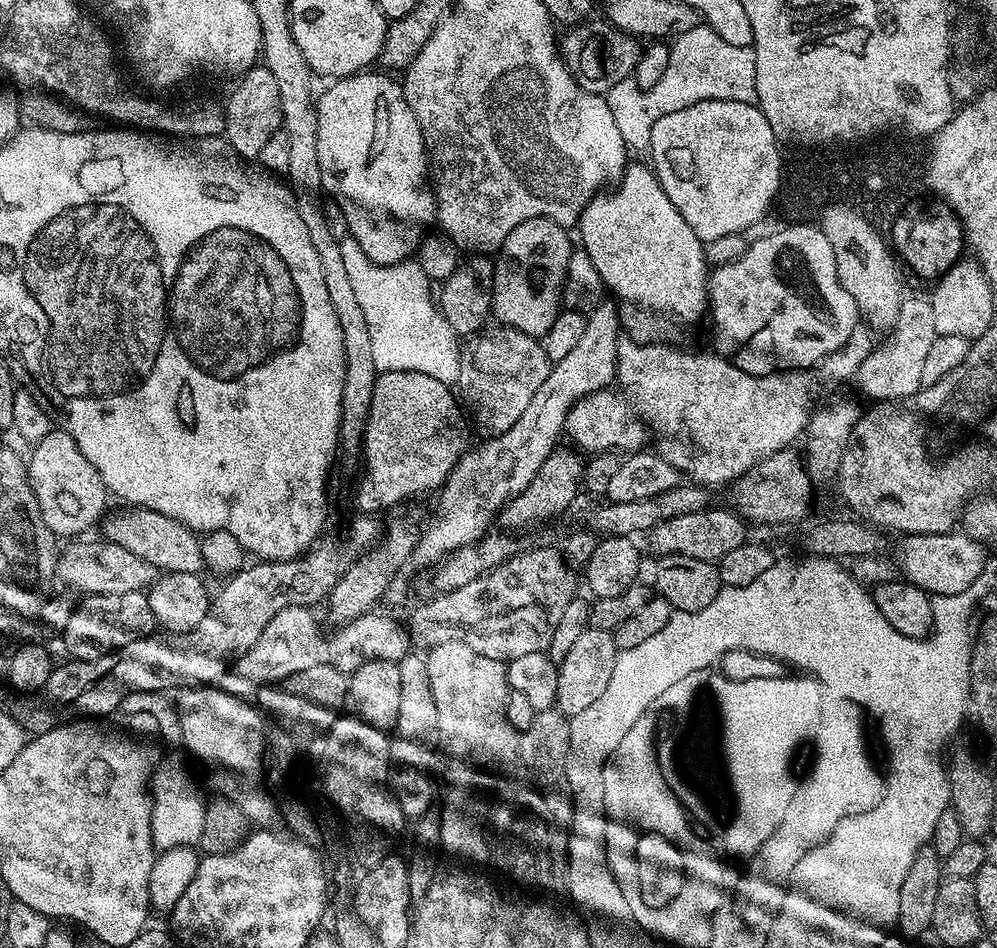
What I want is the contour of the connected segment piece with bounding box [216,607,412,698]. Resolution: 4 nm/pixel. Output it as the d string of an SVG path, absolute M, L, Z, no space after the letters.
M286 607L274 614L254 646L219 676L217 687L230 695L244 698L265 684L280 683L292 674L311 667L330 665L348 676L369 660L399 662L411 651L407 627L401 621L399 623L378 614L379 611L367 612L353 622L341 625L335 631L338 633L330 638L326 638L318 627L312 626L316 618L311 612L309 607Z

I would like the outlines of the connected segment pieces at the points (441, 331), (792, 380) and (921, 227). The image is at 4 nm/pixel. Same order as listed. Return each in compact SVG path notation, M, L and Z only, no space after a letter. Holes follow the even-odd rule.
M349 235L340 240L340 249L350 286L354 290L354 298L358 298L358 310L362 310L362 318L368 327L370 354L374 354L377 373L417 372L430 374L430 378L438 378L438 382L443 384L455 385L459 378L462 344L450 322L446 322L446 318L440 313L433 285L418 260L409 258L397 264L375 264L370 258L366 258L366 254L362 254L362 246L358 246L354 237Z
M858 330L844 346L836 351L835 356L828 356L824 360L819 360L818 363L803 370L781 370L778 372L771 372L765 376L755 376L754 374L746 374L746 370L738 370L738 366L734 366L724 356L717 356L711 351L708 352L679 352L676 348L671 348L668 342L661 342L658 344L643 344L642 342L634 342L627 338L622 338L618 342L618 362L616 363L616 379L615 383L618 385L619 391L623 392L629 400L632 401L632 407L636 409L636 413L640 419L644 421L645 425L653 433L656 432L660 435L660 447L658 453L665 459L670 466L677 469L680 474L683 474L689 481L695 482L701 486L713 486L712 484L725 484L731 485L742 474L749 472L752 467L759 460L764 460L767 456L773 456L776 452L783 452L792 444L796 439L801 439L802 433L808 426L810 417L810 409L808 407L812 404L812 392L816 392L820 388L820 384L826 391L832 392L839 384L844 384L853 379L859 367L862 366L866 358L869 358L872 350L874 349L874 342L867 336L869 333L864 330ZM848 356L848 361L841 366L840 372L836 369L836 362L844 360Z
M940 199L937 204L931 204L929 201L918 204L915 208L910 207L896 226L892 246L901 261L904 260L916 275L937 280L961 259L966 237L956 212Z

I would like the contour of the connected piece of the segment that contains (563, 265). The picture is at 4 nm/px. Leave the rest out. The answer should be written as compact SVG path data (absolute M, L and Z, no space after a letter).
M530 218L507 235L495 261L493 317L501 324L542 338L560 313L565 272L574 251L569 232L546 218Z

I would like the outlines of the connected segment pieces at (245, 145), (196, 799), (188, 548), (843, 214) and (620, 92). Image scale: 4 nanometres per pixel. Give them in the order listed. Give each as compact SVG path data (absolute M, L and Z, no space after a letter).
M257 66L245 72L235 84L236 89L229 94L228 104L224 108L224 136L237 157L252 162L260 157L266 142L270 142L270 138L274 138L274 134L282 128L278 82L268 68Z
M161 759L152 773L152 841L157 850L187 848L200 844L202 822L206 822L206 796L200 793L196 776L180 760Z
M129 507L128 512L116 512L105 515L102 520L103 539L117 543L123 549L130 550L135 557L150 562L151 566L164 572L181 572L182 574L200 574L205 571L202 558L201 537L193 528L188 528L166 514L158 514L149 508Z
M828 204L823 212L818 227L822 234L826 234L830 246L834 246L834 262L838 266L842 286L846 286L850 298L854 298L863 323L868 323L869 329L877 328L882 334L887 333L896 324L902 301L900 272L896 269L898 262L893 249L884 241L875 225L860 220L860 216L848 209L834 208Z
M703 22L671 41L666 74L662 74L652 88L642 89L635 79L629 78L618 82L618 86L606 94L610 114L614 114L614 122L622 133L624 143L632 150L647 149L654 122L658 122L658 118L666 118L666 114L674 114L674 110L694 106L694 102L703 100L756 104L757 98L755 52L751 47L730 46L730 42L718 38L716 31Z

